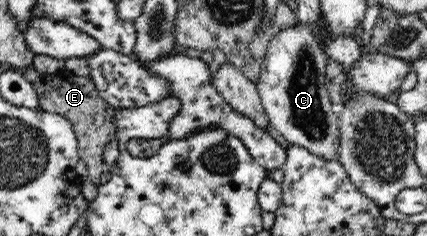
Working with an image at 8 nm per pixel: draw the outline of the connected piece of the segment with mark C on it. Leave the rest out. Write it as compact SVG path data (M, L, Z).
M297 22L290 28L277 30L275 37L269 43L264 61L256 86L264 110L269 116L270 125L273 125L290 144L299 145L301 148L327 160L337 161L340 124L337 114L331 110L331 100L329 100L329 92L327 92L326 84L329 82L325 79L325 69L328 64L327 55L320 45L315 30L311 30L307 24L301 22Z

